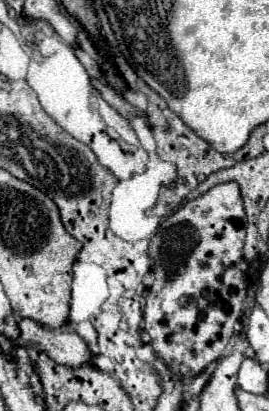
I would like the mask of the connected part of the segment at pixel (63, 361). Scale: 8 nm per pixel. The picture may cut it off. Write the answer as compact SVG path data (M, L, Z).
M22 319L18 323L20 339L18 343L26 349L36 349L46 353L58 365L64 367L82 367L84 363L94 361L94 353L88 343L68 329L44 329L32 319Z

